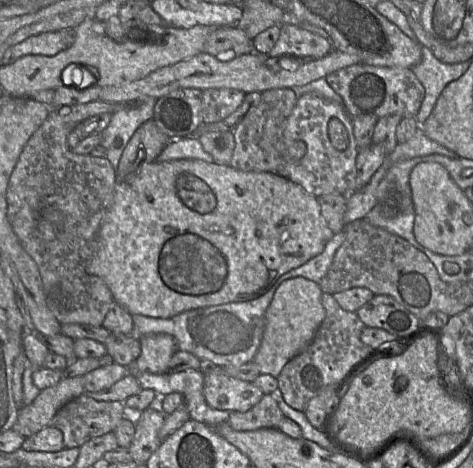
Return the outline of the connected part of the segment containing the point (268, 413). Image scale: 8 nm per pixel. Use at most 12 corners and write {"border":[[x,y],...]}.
{"border":[[271,394],[230,412],[236,431],[277,428],[286,417]]}

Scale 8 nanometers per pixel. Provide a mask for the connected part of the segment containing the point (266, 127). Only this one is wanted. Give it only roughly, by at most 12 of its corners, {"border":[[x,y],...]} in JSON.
{"border":[[261,92],[233,129],[230,166],[280,175],[306,153],[284,140],[297,96]]}

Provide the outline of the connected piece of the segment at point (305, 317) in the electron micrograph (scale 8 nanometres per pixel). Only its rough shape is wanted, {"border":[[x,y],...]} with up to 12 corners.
{"border":[[283,281],[253,358],[277,378],[325,317],[318,283]]}

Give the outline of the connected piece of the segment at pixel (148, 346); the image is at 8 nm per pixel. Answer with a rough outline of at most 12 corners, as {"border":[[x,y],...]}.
{"border":[[164,333],[139,337],[141,352],[129,368],[166,373],[178,350]]}

